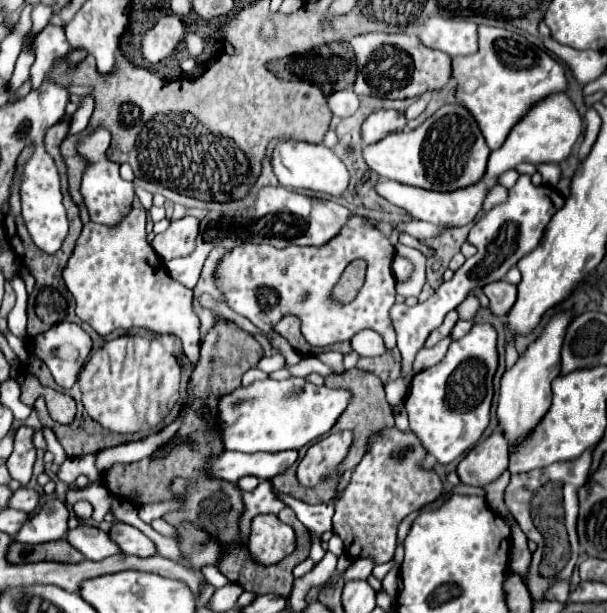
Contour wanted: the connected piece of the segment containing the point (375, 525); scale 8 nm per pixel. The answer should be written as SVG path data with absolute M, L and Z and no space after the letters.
M389 427L373 435L349 487L335 499L333 531L343 539L345 553L351 559L371 557L377 565L391 561L401 519L439 497L443 483L433 469L425 467L425 457L427 451L413 431Z

